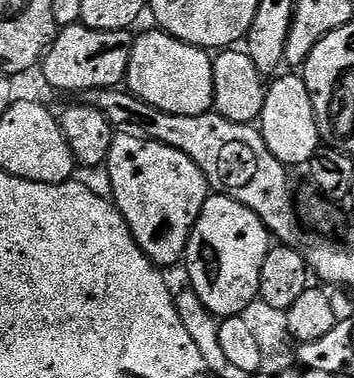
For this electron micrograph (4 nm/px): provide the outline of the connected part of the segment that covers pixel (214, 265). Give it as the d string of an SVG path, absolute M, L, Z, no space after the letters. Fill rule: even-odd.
M222 195L208 196L201 207L201 215L189 235L185 266L187 277L199 296L199 301L211 313L216 313L216 318L238 317L245 311L249 303L253 303L259 295L261 283L261 266L265 264L265 255L273 248L273 234L267 230L265 223L249 207L237 203L237 199Z

